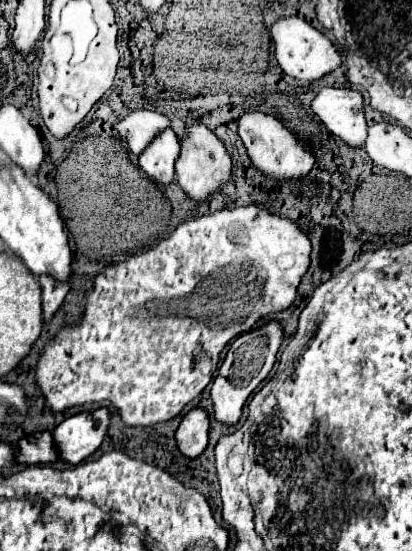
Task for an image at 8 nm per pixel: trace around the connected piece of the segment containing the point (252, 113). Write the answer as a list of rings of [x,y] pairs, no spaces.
[[[245,110],[239,118],[237,118],[237,132],[247,138],[247,152],[253,160],[253,164],[263,172],[269,174],[277,180],[289,180],[289,178],[301,178],[305,174],[309,174],[309,170],[315,164],[315,158],[311,154],[311,150],[307,150],[307,146],[303,142],[299,142],[295,138],[295,134],[291,130],[287,130],[281,120],[273,114],[265,114],[261,110]]]

